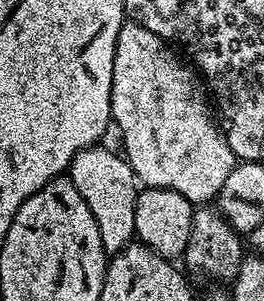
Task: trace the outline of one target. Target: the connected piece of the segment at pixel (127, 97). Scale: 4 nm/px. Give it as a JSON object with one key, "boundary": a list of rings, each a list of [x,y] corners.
{"boundary":[[[125,21],[118,32],[112,77],[112,121],[124,141],[123,157],[128,159],[130,168],[145,187],[166,188],[186,196],[186,200],[194,204],[208,204],[219,195],[222,184],[226,184],[226,176],[236,167],[237,151],[226,144],[197,71],[169,43],[137,22]]]}

